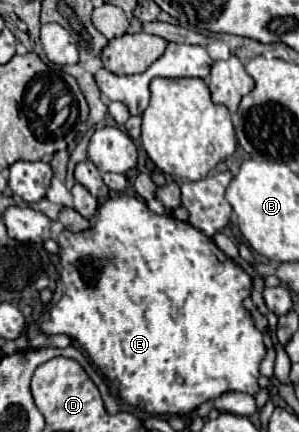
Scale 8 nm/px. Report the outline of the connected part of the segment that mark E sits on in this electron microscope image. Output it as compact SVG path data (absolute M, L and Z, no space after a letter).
M116 196L108 198L100 204L92 228L84 232L70 232L62 230L58 234L58 246L60 246L60 282L62 282L62 298L56 304L50 304L46 312L40 316L40 330L46 334L66 334L72 340L76 340L90 356L94 366L114 384L118 396L134 408L146 410L154 416L184 416L196 410L206 400L214 400L222 396L224 392L248 392L256 396L260 392L258 378L260 378L260 360L266 354L266 346L262 342L260 330L254 326L254 318L250 310L246 310L244 300L250 298L252 292L252 278L234 264L232 258L228 258L212 238L208 238L204 232L196 230L192 224L176 220L168 214L154 214L148 210L146 202L134 198L134 196Z

